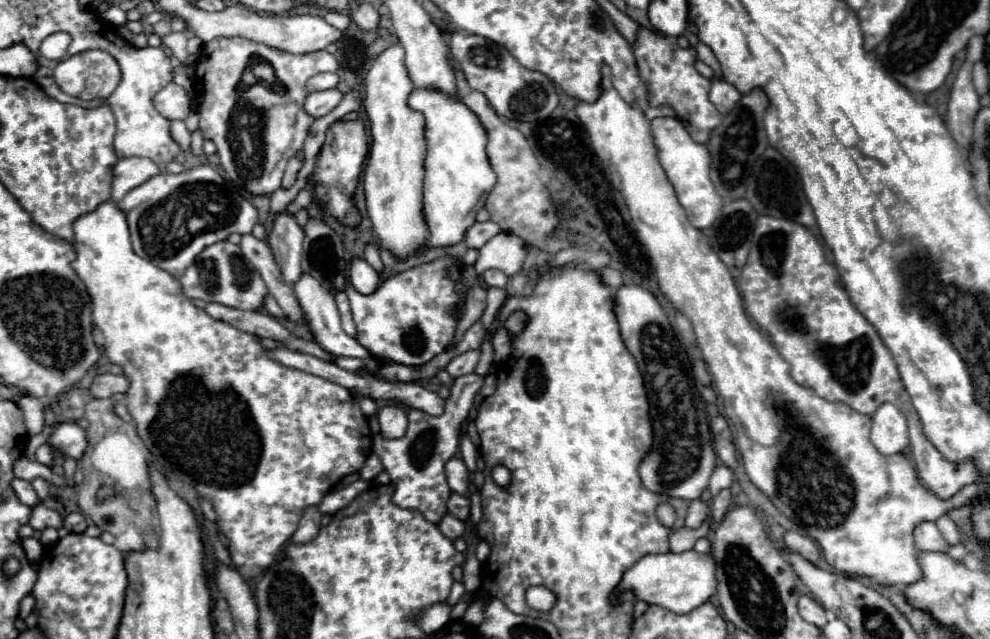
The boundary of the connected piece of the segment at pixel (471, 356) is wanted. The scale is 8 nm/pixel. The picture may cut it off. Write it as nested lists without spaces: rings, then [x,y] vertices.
[[[468,350],[468,352],[462,352],[458,356],[454,356],[446,370],[452,378],[458,378],[458,376],[464,376],[464,374],[470,374],[474,372],[476,364],[478,364],[478,358],[480,358],[480,350]]]

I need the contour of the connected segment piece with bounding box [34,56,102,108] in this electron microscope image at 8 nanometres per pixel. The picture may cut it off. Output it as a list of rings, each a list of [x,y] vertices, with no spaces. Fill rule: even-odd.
[[[38,56],[38,60],[40,60],[40,66],[44,66],[44,68],[38,68],[38,70],[36,70],[34,80],[36,80],[52,98],[56,98],[56,100],[60,100],[60,102],[68,102],[68,104],[78,104],[78,106],[84,106],[84,108],[96,108],[96,106],[102,104],[102,100],[84,102],[84,100],[78,100],[78,98],[72,98],[72,96],[64,94],[64,92],[56,86],[56,82],[54,82],[54,78],[52,78],[52,72],[54,72],[52,66],[56,66],[60,60],[44,60],[44,58],[40,58],[40,56]]]

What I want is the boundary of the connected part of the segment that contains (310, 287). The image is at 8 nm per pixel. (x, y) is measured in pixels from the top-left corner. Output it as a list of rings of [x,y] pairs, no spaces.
[[[302,274],[302,278],[294,284],[294,294],[296,300],[302,302],[302,310],[306,310],[306,322],[310,322],[310,330],[314,330],[314,342],[322,346],[322,350],[334,354],[334,356],[354,356],[354,358],[366,358],[370,352],[358,344],[356,338],[350,338],[342,328],[340,328],[340,314],[336,308],[334,298],[318,280],[314,280],[308,274]]]

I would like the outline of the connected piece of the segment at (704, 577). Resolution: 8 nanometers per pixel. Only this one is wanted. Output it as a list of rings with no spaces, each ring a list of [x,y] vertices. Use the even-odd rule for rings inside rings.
[[[694,550],[682,554],[650,554],[640,558],[622,578],[620,586],[614,590],[618,596],[624,590],[634,590],[638,600],[648,604],[658,604],[676,614],[686,614],[700,604],[704,604],[710,596],[716,594],[716,578],[714,578],[714,558],[712,554],[698,554]]]

